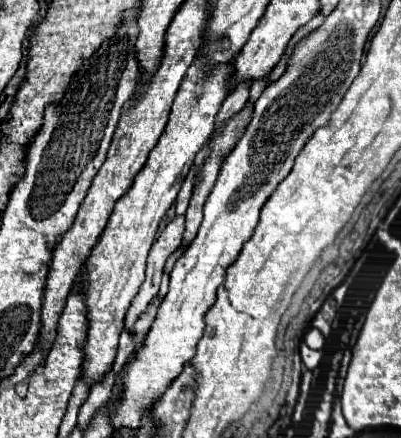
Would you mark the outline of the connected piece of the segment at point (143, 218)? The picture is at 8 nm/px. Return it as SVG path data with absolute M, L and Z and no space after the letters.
M224 39L210 43L204 47L202 55L198 55L190 65L174 99L170 119L162 137L150 151L146 167L136 175L130 191L116 203L112 217L104 229L104 235L100 237L86 263L86 271L82 275L82 293L86 297L84 303L88 317L88 333L82 347L82 379L88 387L100 383L104 375L112 369L118 351L118 339L124 331L124 315L140 285L144 283L146 259L152 243L156 241L158 225L176 201L176 195L194 163L194 157L210 137L214 129L214 117L228 95L228 75L232 73L232 65L216 65L210 71L206 67L208 55L226 47L228 43Z

